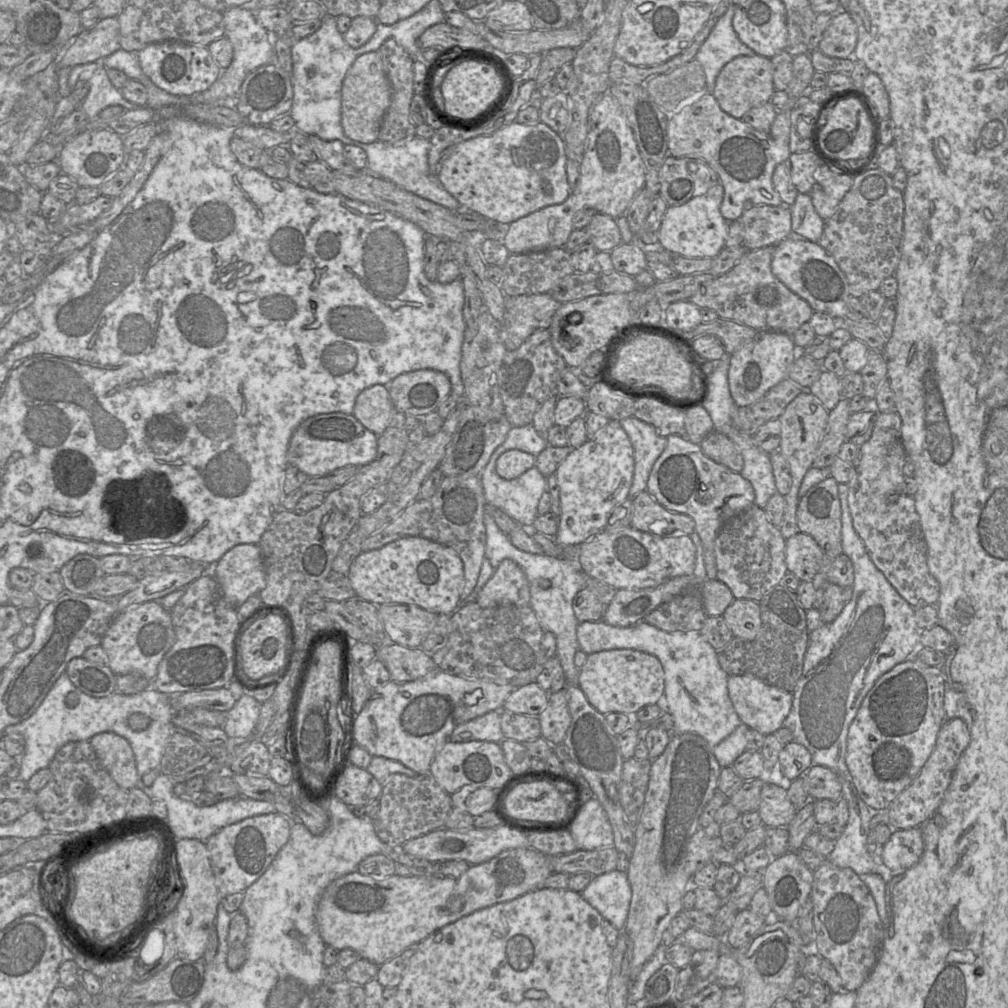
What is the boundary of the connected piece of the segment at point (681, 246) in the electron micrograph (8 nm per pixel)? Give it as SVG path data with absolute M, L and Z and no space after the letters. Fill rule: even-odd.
M721 183L701 196L692 197L682 205L667 208L659 229L661 248L687 258L714 258L725 247L729 222L721 215L724 196Z

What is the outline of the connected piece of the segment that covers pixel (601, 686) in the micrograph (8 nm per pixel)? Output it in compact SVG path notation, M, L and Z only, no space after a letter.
M613 649L589 654L585 664L579 668L579 688L588 702L603 715L614 712L635 715L645 706L662 704L664 683L664 669L659 659L633 649Z

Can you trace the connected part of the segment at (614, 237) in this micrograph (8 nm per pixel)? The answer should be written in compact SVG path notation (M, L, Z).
M596 213L585 229L589 233L589 243L597 251L611 252L623 243L616 220L606 214Z

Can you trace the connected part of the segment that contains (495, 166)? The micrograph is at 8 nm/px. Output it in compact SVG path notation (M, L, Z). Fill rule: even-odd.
M513 122L491 135L460 143L444 161L437 180L461 206L494 223L510 224L569 197L566 162L561 135L542 122Z

